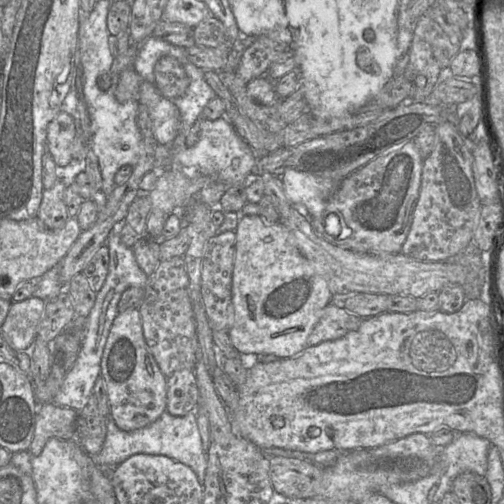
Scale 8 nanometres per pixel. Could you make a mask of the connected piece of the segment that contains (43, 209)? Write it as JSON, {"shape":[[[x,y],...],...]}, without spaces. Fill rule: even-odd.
{"shape":[[[57,179],[53,187],[43,191],[37,217],[50,230],[62,228],[69,219],[67,207],[63,201],[66,188],[67,186]]]}

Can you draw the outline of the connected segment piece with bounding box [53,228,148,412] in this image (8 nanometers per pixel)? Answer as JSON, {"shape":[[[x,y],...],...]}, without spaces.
{"shape":[[[119,228],[113,230],[106,241],[109,249],[109,272],[102,289],[97,292],[93,308],[88,316],[88,326],[85,338],[72,369],[66,375],[59,393],[53,403],[63,407],[69,407],[75,411],[82,410],[93,394],[93,388],[97,378],[101,375],[101,359],[106,341],[116,318],[118,304],[122,293],[129,287],[145,288],[148,276],[139,267],[133,249],[126,246],[120,238]]]}

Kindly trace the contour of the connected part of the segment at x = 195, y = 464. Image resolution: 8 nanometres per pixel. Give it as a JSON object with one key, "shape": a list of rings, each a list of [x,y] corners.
{"shape":[[[165,410],[151,424],[133,431],[123,431],[112,419],[108,419],[106,438],[100,452],[92,456],[94,463],[102,471],[113,471],[120,463],[135,454],[164,455],[189,466],[203,484],[207,469],[207,454],[203,449],[197,426],[197,414],[190,412],[185,416],[173,416]]]}

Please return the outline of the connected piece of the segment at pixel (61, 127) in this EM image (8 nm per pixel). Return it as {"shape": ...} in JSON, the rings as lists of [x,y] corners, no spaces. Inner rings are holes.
{"shape":[[[60,111],[47,126],[47,151],[58,167],[67,166],[71,159],[71,146],[76,135],[71,114]]]}

